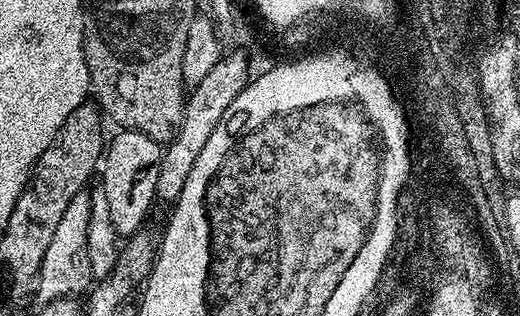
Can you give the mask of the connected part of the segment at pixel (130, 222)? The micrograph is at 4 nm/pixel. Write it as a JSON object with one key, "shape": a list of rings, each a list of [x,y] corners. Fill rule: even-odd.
{"shape":[[[125,129],[107,142],[102,154],[102,172],[99,184],[106,191],[106,203],[110,206],[110,219],[114,222],[117,238],[127,239],[145,228],[152,201],[157,200],[158,171],[162,156],[161,142],[150,139],[138,131]]]}

